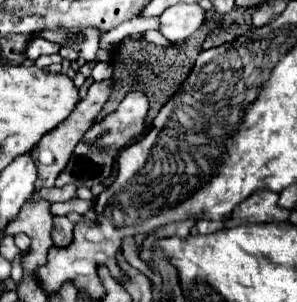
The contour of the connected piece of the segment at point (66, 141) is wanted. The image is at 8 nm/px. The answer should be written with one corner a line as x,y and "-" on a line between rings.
112,78
102,80
102,82
94,82
90,86
90,90
88,90
88,96
76,104
76,108
72,110
72,114
60,126
56,126
56,130
50,130
48,134
44,134
44,138
36,144
36,148
32,150
32,160
34,160
36,168
38,168
36,190
54,186
54,180
64,170
64,166
68,164
68,158
72,156
72,150
76,148
76,144
80,142
80,138
86,134
86,130
96,122
96,116
100,114
102,106
108,102
108,98
112,94
112,88
114,88
114,80

